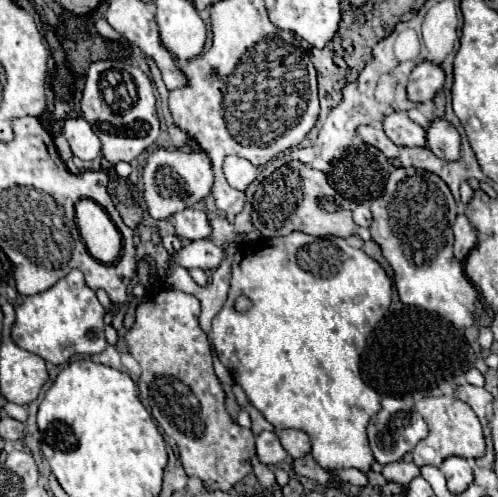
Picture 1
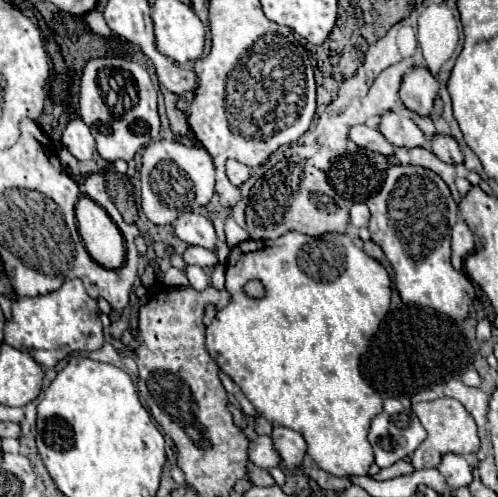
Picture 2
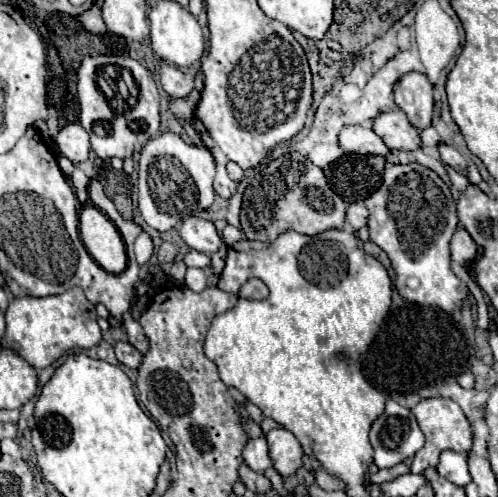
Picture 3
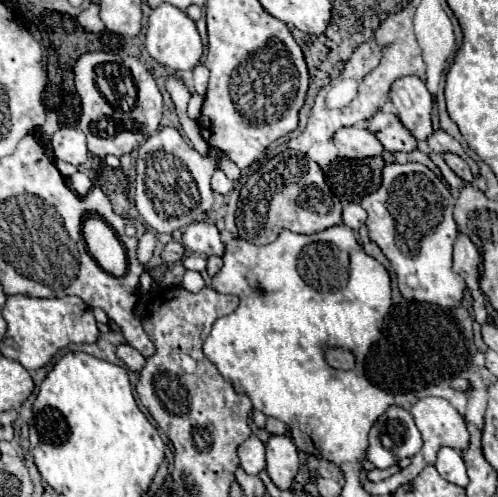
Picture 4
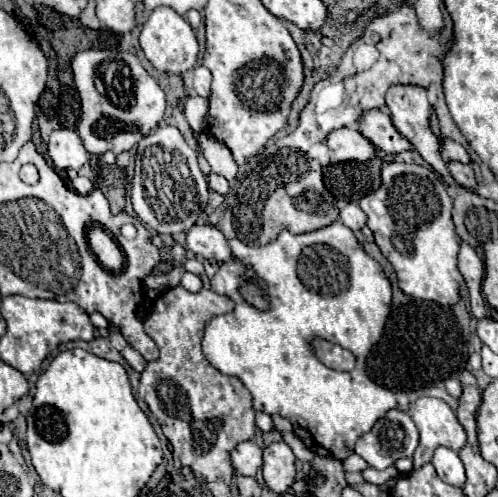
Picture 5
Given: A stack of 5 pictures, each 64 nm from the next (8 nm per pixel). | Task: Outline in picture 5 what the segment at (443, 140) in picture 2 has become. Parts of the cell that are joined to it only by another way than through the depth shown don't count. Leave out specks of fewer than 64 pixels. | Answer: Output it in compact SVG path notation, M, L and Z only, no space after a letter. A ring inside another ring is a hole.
M448 162L448 170L452 172L454 180L458 184L462 184L464 188L470 188L470 190L476 190L478 184L476 184L476 178L474 178L474 170L468 166L468 164L462 164L462 162Z

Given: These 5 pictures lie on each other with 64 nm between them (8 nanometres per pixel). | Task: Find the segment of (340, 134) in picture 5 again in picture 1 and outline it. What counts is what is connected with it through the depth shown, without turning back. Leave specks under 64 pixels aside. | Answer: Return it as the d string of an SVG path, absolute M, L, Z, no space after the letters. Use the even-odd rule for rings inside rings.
M360 126L360 128L358 128L358 134L360 134L360 138L362 138L366 144L376 146L376 148L382 150L388 158L398 158L398 156L400 156L398 146L384 134L384 130L382 130L380 126Z

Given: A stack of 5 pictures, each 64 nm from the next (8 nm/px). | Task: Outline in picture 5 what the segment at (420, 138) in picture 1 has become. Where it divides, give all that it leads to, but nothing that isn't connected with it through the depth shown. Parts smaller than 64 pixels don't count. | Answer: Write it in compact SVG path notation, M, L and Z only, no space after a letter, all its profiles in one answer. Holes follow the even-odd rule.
M368 110L360 118L360 132L386 154L412 150L412 144L404 136L400 136L400 132L396 132L392 118L380 110Z

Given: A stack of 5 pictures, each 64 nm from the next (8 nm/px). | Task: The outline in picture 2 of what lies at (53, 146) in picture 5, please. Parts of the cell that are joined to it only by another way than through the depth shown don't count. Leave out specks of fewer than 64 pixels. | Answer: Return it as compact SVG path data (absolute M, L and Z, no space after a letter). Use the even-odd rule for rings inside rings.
M70 120L62 134L62 144L68 146L68 150L78 160L90 160L96 154L96 140L90 132L90 128L82 120Z

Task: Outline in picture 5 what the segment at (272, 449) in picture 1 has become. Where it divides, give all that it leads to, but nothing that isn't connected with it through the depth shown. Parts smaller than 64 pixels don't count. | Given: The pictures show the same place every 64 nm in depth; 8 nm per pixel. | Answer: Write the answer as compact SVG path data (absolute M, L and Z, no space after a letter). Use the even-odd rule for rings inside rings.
M252 440L238 444L232 452L232 466L236 474L256 476L258 468L262 466L262 448Z

